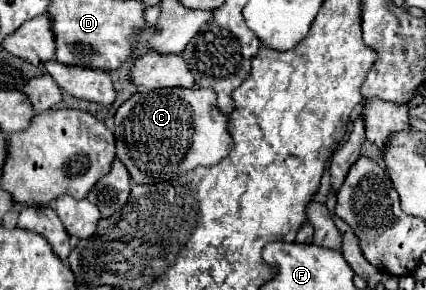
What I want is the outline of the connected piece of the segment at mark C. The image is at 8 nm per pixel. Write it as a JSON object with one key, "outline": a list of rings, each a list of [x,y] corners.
{"outline":[[[173,87],[133,93],[115,111],[117,157],[127,167],[133,183],[161,183],[191,169],[219,163],[233,139],[229,137],[229,115],[217,109],[217,93],[201,87]]]}

